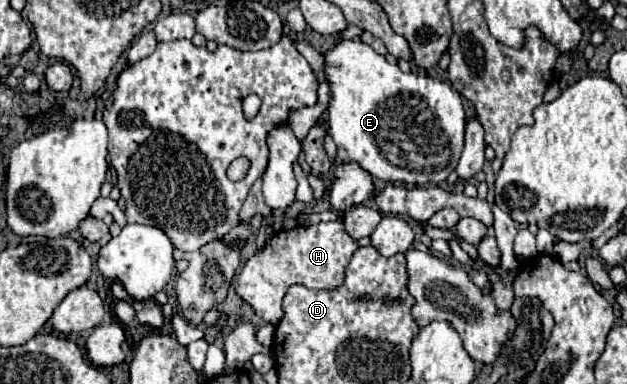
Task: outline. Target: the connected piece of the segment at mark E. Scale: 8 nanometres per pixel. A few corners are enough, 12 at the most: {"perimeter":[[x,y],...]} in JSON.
{"perimeter":[[371,46],[327,50],[335,162],[391,184],[455,170],[457,90]]}

